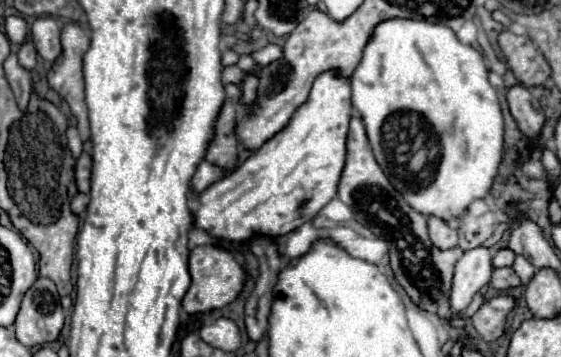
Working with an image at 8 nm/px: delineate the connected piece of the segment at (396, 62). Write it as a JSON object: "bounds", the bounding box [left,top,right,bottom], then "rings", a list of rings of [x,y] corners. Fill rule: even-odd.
{"bounds":[352,19,504,221],"rings":[[[388,19],[382,21],[374,33],[370,43],[364,49],[364,57],[358,63],[358,67],[352,73],[352,105],[354,109],[360,113],[372,151],[376,155],[378,165],[382,167],[382,171],[388,175],[390,183],[394,185],[394,189],[410,203],[410,207],[414,207],[416,211],[420,211],[422,215],[434,215],[440,217],[444,221],[454,221],[458,219],[472,201],[482,199],[490,193],[494,177],[498,173],[498,165],[502,161],[502,145],[504,145],[504,119],[502,119],[502,111],[500,111],[500,103],[498,103],[498,95],[496,89],[488,83],[488,71],[484,67],[484,59],[482,55],[470,47],[470,45],[462,45],[454,31],[450,31],[450,27],[440,25],[440,23],[428,23],[428,21],[414,21],[414,19]]]}

